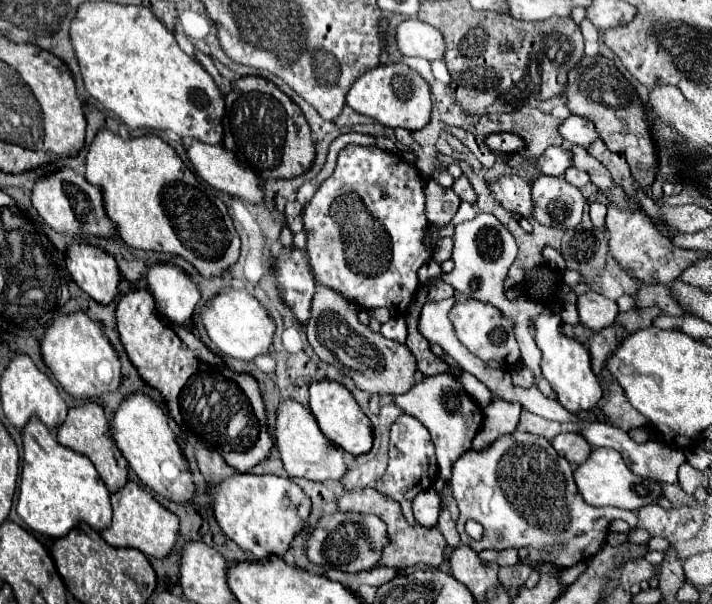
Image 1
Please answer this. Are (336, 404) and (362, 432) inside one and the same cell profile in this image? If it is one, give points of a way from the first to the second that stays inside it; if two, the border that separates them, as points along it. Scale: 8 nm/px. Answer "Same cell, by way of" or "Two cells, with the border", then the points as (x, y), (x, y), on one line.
Same cell, by way of (349, 433)

